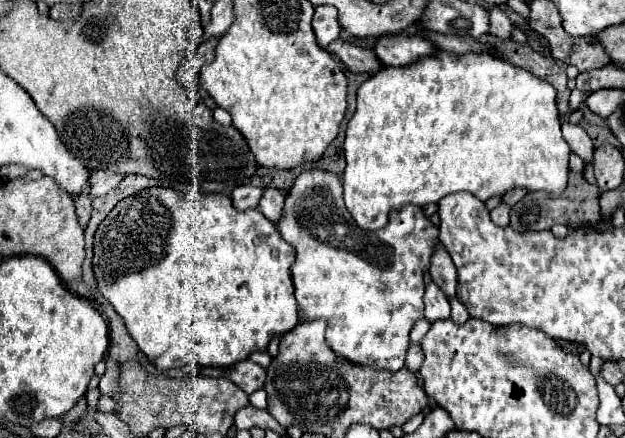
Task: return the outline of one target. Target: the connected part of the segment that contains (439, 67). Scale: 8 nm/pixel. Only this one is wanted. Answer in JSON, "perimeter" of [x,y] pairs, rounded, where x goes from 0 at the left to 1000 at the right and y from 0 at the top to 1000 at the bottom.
{"perimeter":[[[702,116],[696,130],[680,130],[651,153],[613,153],[606,167],[594,171],[571,208],[571,249],[555,285],[549,340],[555,363],[555,381],[549,395],[549,432],[552,432],[549,454],[568,509],[584,527],[606,527],[619,518],[622,486],[638,482],[638,473],[648,473],[648,468],[677,473],[686,463],[699,463],[718,441],[750,436],[766,459],[779,459],[786,450],[805,450],[818,432],[840,432],[843,441],[872,436],[878,450],[894,450],[907,432],[907,413],[910,413],[910,331],[898,308],[898,272],[888,235],[888,203],[878,189],[850,171],[846,162],[824,153],[798,130],[786,130],[779,121],[728,126],[728,121]]]}

